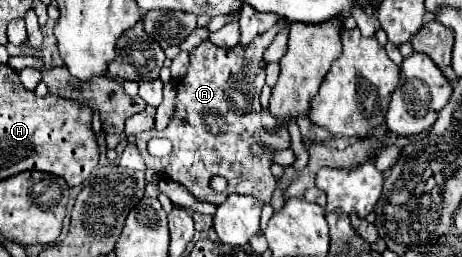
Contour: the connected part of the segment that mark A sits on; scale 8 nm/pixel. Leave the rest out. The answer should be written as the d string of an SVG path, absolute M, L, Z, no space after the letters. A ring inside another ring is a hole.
M278 22L268 34L254 38L250 46L236 46L224 50L212 46L208 40L190 52L190 66L184 78L176 84L176 112L170 124L162 132L142 132L136 136L136 146L146 162L158 176L182 184L194 198L202 202L222 204L230 194L250 194L260 202L268 204L272 192L276 190L276 178L270 172L272 156L254 158L250 146L254 142L266 142L272 150L288 148L288 130L264 130L260 124L260 90L264 86L264 66L262 54L278 34L284 24ZM150 138L168 138L172 142L172 152L166 158L154 158L146 150ZM220 174L228 180L228 188L216 194L210 188L210 178Z

